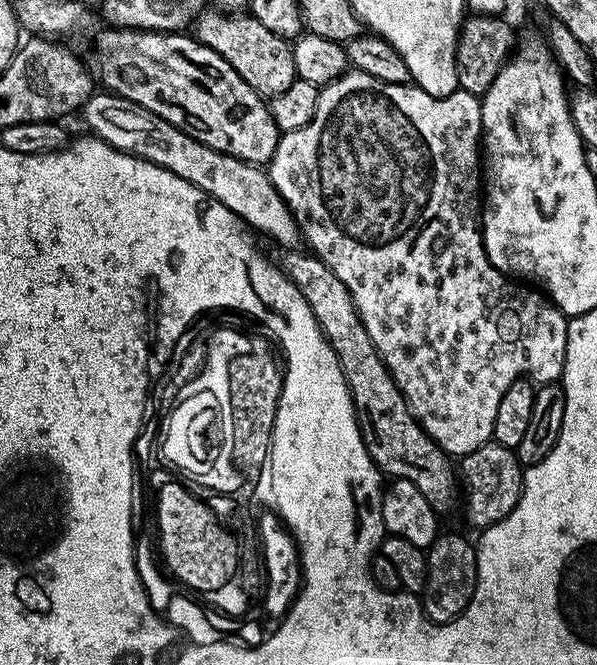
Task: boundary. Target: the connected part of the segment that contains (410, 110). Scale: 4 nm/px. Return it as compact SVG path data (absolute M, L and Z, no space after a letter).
M352 70L340 79L323 85L322 92L325 97L344 97L337 102L336 108L330 109L329 112L324 106L317 107L310 122L300 129L281 135L279 143L276 144L276 153L272 156L266 171L273 189L280 193L280 197L285 202L291 202L297 209L300 207L308 215L309 242L320 251L317 252L319 259L327 264L328 269L342 282L342 286L346 286L352 305L356 307L360 321L364 323L364 328L376 347L376 353L388 367L388 372L404 393L405 400L412 406L420 403L421 410L432 416L433 422L440 427L440 433L435 433L434 436L436 443L451 457L461 458L492 440L498 402L502 402L502 394L506 394L506 390L515 380L525 376L540 385L561 379L568 341L569 317L565 316L564 311L552 303L543 291L532 286L519 288L516 285L519 283L498 271L486 254L482 231L481 97L477 93L463 90L451 92L449 96L431 96L407 83L392 83L365 76L359 70Z

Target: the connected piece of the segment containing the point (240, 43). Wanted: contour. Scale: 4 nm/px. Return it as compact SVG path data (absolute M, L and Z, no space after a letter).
M205 15L195 25L195 28L197 27L196 32L194 31L195 39L208 48L214 49L261 96L268 98L273 94L286 91L297 79L289 45L258 22L253 22L251 19L248 19L249 21L231 20L228 17L231 15L220 15L224 16Z

